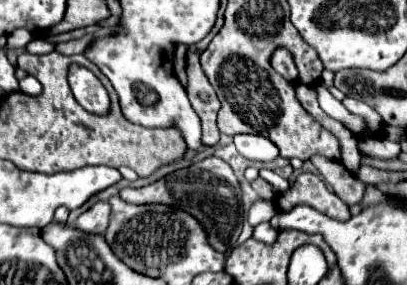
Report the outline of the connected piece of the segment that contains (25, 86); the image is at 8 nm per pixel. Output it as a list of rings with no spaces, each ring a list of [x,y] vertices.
[[[25,77],[25,79],[21,79],[19,81],[19,85],[21,85],[21,91],[23,93],[27,93],[27,95],[39,95],[43,89],[41,89],[41,83],[35,79],[35,77]]]

